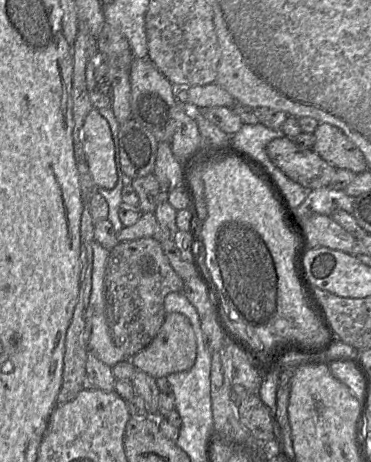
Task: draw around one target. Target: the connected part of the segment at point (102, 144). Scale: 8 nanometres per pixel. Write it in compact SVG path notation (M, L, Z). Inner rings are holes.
M92 109L83 125L83 151L90 176L97 187L110 190L117 182L114 143L107 121Z

